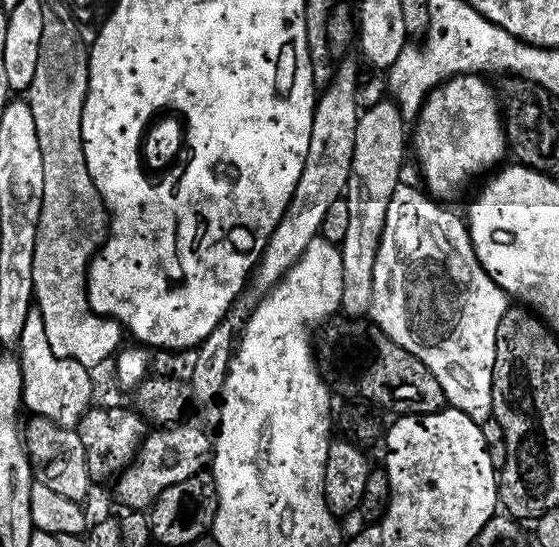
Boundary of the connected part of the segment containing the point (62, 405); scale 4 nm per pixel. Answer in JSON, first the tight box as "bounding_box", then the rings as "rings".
{"bounding_box":[18,308,93,429],"rings":[[[34,308],[18,347],[20,367],[23,370],[23,398],[25,409],[31,415],[50,419],[64,429],[75,429],[93,405],[93,373],[84,365],[69,358],[59,358],[50,346],[45,321],[38,308]]]}

